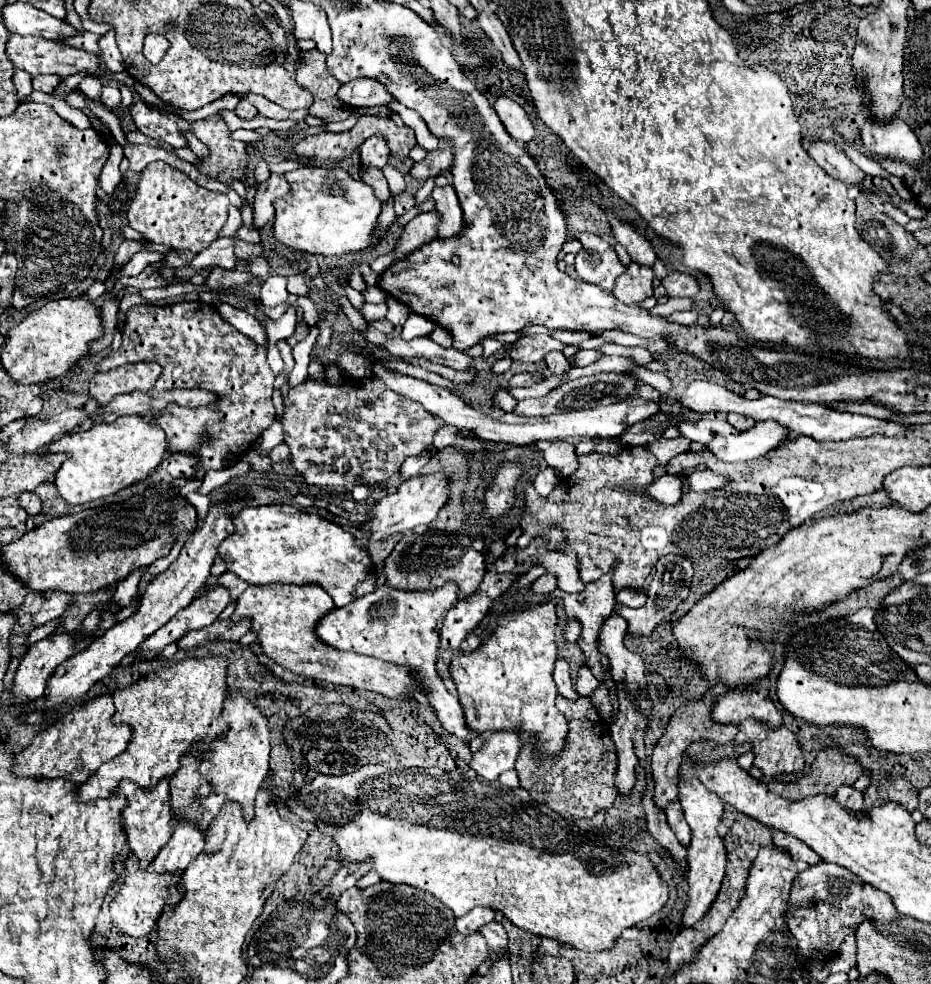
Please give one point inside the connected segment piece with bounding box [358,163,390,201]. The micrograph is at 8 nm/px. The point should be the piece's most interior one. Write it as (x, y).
(371, 175)

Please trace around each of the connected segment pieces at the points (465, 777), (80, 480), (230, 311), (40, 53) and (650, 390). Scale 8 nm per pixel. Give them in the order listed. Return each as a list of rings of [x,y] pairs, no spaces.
[[[430,721],[430,739],[404,739],[402,749],[390,749],[390,769],[400,767],[404,773],[390,771],[388,767],[384,767],[380,763],[362,765],[360,769],[350,771],[346,775],[322,775],[320,773],[312,781],[302,783],[298,793],[294,793],[294,797],[288,799],[288,807],[302,821],[312,821],[322,833],[332,835],[340,847],[340,859],[358,863],[366,857],[374,857],[372,867],[380,873],[380,877],[384,881],[408,883],[408,885],[414,885],[422,891],[428,891],[434,897],[438,897],[446,907],[450,907],[456,917],[466,915],[474,907],[490,907],[494,911],[504,913],[516,927],[520,927],[524,931],[530,931],[530,933],[540,935],[540,937],[550,937],[562,945],[570,945],[570,947],[580,949],[580,951],[596,953],[596,951],[614,949],[616,941],[620,939],[624,929],[646,921],[648,917],[652,917],[654,913],[658,913],[666,905],[668,885],[666,885],[666,881],[662,881],[662,877],[658,875],[658,871],[656,871],[654,863],[648,859],[648,855],[626,849],[618,839],[610,837],[608,833],[604,833],[600,829],[594,829],[594,831],[580,829],[576,823],[572,823],[566,817],[560,817],[560,813],[548,809],[546,803],[536,803],[528,795],[528,791],[522,787],[510,789],[510,787],[502,785],[498,779],[496,781],[482,779],[480,775],[476,775],[470,769],[470,759],[472,759],[472,751],[466,747],[466,743],[456,739],[452,733],[444,731],[440,721],[438,721],[438,729],[436,729],[436,721],[434,721],[434,731],[432,731],[432,721]]]
[[[126,415],[114,423],[94,423],[88,431],[66,433],[58,441],[52,441],[48,451],[64,451],[70,455],[58,469],[54,483],[66,503],[82,505],[146,479],[162,463],[168,443],[164,431],[160,431],[156,423],[150,423],[140,415]]]
[[[222,303],[222,305],[218,307],[218,313],[220,313],[230,325],[234,325],[240,333],[244,333],[244,335],[248,335],[250,339],[254,339],[258,345],[266,345],[266,343],[268,343],[268,341],[266,341],[264,327],[260,325],[260,321],[258,321],[254,315],[242,311],[242,309],[236,309],[236,307],[228,305],[228,303]]]
[[[12,35],[8,41],[8,57],[14,63],[14,67],[30,73],[32,77],[36,75],[58,75],[60,83],[76,73],[86,73],[92,77],[102,77],[104,75],[104,67],[98,59],[98,55],[88,53],[84,49],[76,49],[70,47],[62,41],[48,41],[48,39],[36,39],[36,37],[20,37],[20,35]]]
[[[640,381],[640,383],[638,383],[638,389],[636,389],[636,397],[640,397],[640,399],[650,399],[650,401],[658,401],[658,399],[660,399],[658,391],[656,391],[654,387],[646,385],[644,381]]]

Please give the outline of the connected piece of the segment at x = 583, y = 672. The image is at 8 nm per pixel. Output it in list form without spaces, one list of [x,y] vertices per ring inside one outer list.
[[[580,667],[578,677],[576,677],[576,693],[584,697],[584,695],[590,695],[596,687],[598,687],[598,681],[592,675],[592,671],[588,667]]]

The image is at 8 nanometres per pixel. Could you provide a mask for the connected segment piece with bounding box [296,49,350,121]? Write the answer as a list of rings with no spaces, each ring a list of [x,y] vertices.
[[[306,51],[304,61],[298,67],[296,75],[302,87],[308,87],[314,93],[314,103],[310,107],[310,115],[326,119],[326,121],[344,121],[350,117],[350,107],[342,109],[340,99],[336,99],[336,91],[340,83],[332,79],[326,67],[326,55],[320,51]]]

